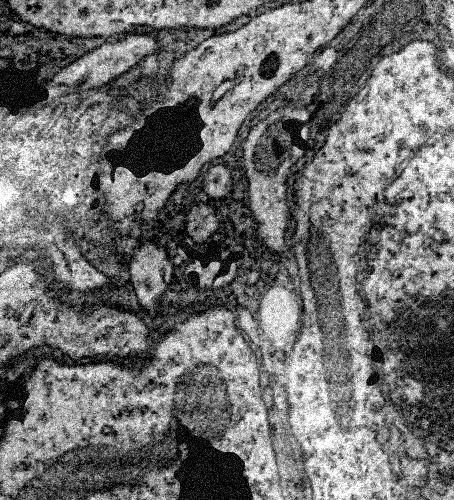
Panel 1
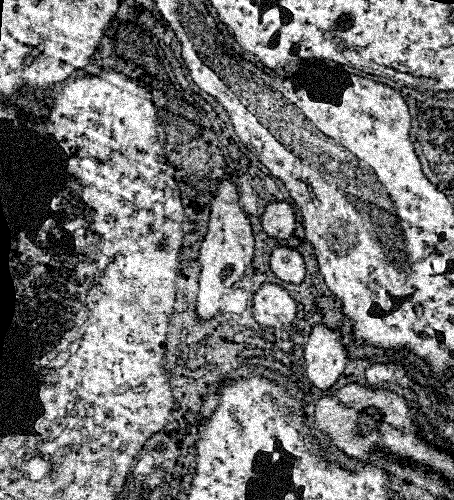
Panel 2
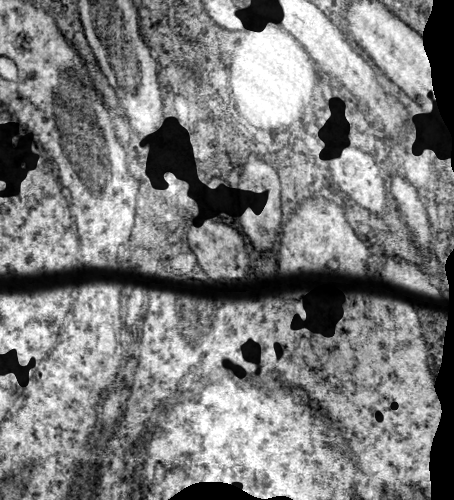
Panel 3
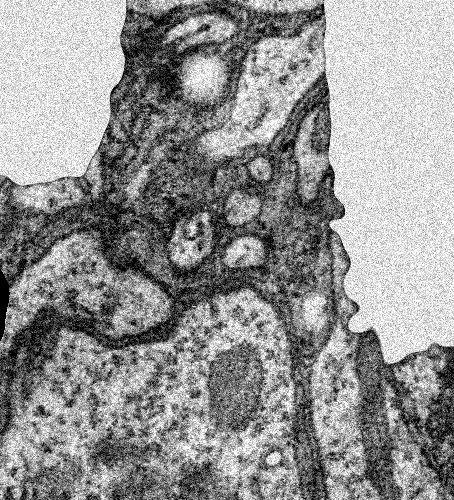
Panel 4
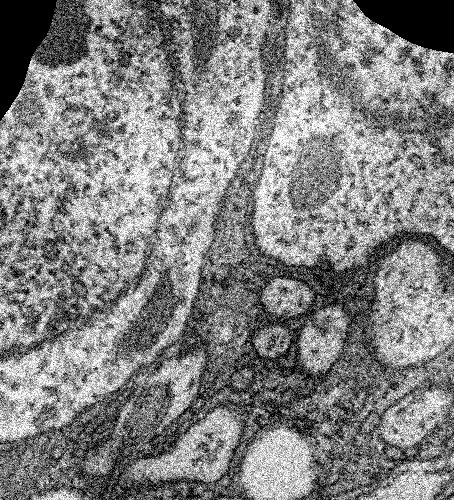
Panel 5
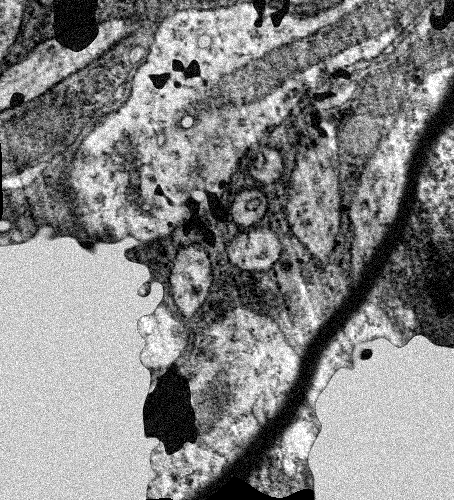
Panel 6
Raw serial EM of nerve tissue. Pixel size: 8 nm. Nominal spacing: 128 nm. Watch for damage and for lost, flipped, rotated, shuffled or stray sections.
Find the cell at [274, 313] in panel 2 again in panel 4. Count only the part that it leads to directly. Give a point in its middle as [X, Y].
[247, 252]

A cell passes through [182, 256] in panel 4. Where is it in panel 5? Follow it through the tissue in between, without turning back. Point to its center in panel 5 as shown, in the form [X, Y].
[317, 350]

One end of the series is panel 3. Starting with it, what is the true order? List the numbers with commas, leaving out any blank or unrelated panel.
3, 5, 4, 1, 6, 2

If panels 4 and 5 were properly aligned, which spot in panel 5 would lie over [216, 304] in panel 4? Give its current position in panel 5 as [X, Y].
[321, 243]

